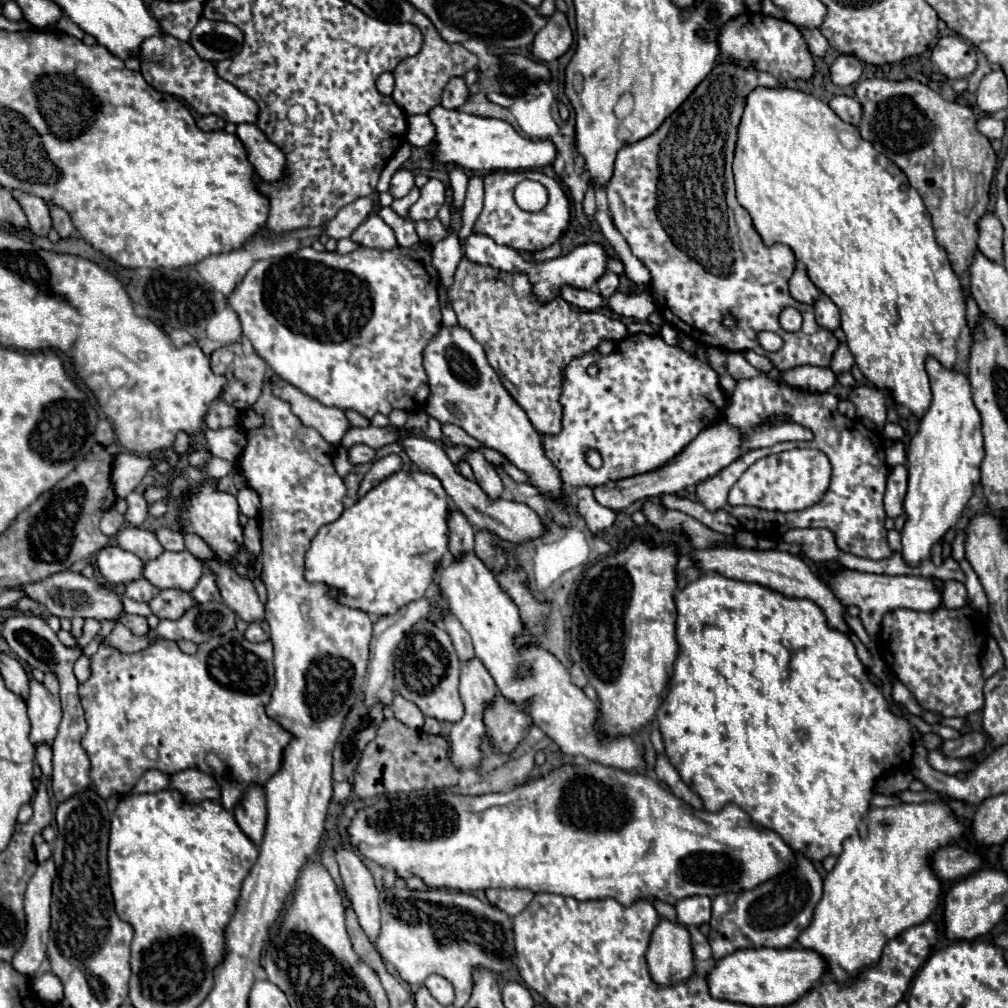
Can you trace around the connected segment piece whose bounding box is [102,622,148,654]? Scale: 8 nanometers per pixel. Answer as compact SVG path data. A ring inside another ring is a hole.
M118 622L112 628L112 632L102 638L102 644L110 646L122 654L130 654L130 652L144 650L148 646L148 638L146 636L132 636L132 632L124 624Z

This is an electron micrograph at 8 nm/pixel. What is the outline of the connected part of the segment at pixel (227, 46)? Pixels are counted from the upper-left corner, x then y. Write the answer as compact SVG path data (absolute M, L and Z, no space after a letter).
M200 18L190 34L190 46L202 60L220 62L240 52L244 42L242 32L228 22L214 22Z

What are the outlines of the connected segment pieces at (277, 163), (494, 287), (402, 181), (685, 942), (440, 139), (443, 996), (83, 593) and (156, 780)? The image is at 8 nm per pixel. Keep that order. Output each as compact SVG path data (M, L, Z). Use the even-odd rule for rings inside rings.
M240 124L236 136L246 148L250 164L256 168L258 176L266 182L280 180L284 168L284 154L278 146L266 140L266 136L256 128L256 124Z
M462 258L454 272L454 282L448 288L448 300L458 316L458 324L468 328L472 336L484 346L488 362L500 376L504 388L528 414L532 426L540 436L556 436L562 430L560 396L566 364L578 356L590 354L602 340L622 340L626 336L626 326L622 320L608 318L600 312L574 310L562 298L542 302L538 296L534 296L530 278L524 272L502 272L498 268L490 268L488 264L474 264L468 258Z
M400 168L400 170L392 176L390 194L392 194L394 198L402 198L402 196L406 196L412 188L414 188L414 176L412 176L412 172Z
M664 918L652 932L646 960L652 980L660 986L686 982L696 972L694 952L686 928Z
M434 106L428 112L436 136L432 140L432 152L430 156L436 162L452 162L460 168L466 170L476 170L476 172L494 172L494 170L532 170L532 168L542 168L550 166L556 148L548 140L528 140L520 136L508 122L496 120L496 118L484 118L484 116L474 116L466 114L460 110L446 110L444 106Z
M432 974L432 976L426 978L424 984L426 984L426 988L430 990L430 994L432 994L442 1006L450 1006L450 1004L454 1002L452 984L450 984L446 978L442 978L442 976L438 976L438 974Z
M58 572L54 576L48 576L42 582L26 584L22 588L26 590L26 596L42 602L48 608L48 612L58 616L58 618L82 616L82 618L94 618L98 622L104 622L104 620L116 620L118 622L126 614L122 598L112 588L100 584L96 578L84 578L80 574L74 574L74 572Z
M148 770L130 790L130 794L154 794L160 790L166 790L170 786L170 776L158 770Z

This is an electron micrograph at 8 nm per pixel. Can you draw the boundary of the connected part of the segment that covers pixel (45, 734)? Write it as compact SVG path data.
M36 680L30 682L28 694L28 716L30 716L30 740L34 746L52 746L58 734L58 724L62 720L60 698L52 696L42 684Z

